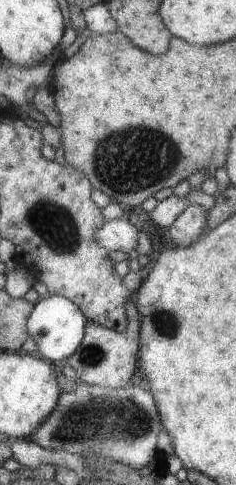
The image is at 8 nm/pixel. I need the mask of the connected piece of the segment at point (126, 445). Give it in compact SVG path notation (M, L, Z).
M134 381L124 388L104 388L77 382L73 391L61 391L47 419L27 439L46 450L61 450L78 456L101 453L103 457L111 457L113 461L131 465L133 469L141 469L156 456L156 439L162 428L151 393L147 387L141 385L142 382Z

